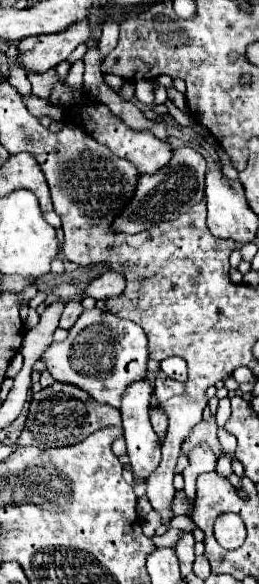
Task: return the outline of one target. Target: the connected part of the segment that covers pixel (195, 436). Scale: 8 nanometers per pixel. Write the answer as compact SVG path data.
M208 417L208 421L200 421L198 425L192 427L190 435L186 437L186 441L184 441L184 445L182 445L182 451L188 455L192 447L206 443L206 445L210 445L210 447L214 449L216 455L220 455L220 443L218 443L216 431L218 431L218 425L216 425L214 417Z

